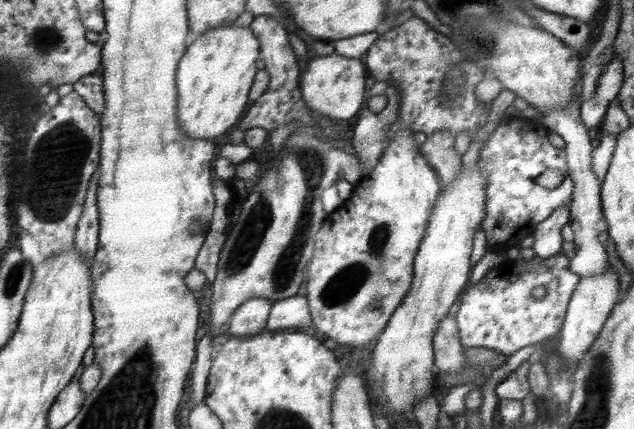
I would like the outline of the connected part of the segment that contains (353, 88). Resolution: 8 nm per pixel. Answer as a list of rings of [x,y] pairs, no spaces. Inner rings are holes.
[[[335,53],[329,57],[315,57],[301,74],[301,89],[306,106],[318,116],[335,120],[351,119],[357,115],[365,99],[365,67],[359,58],[351,59]]]

